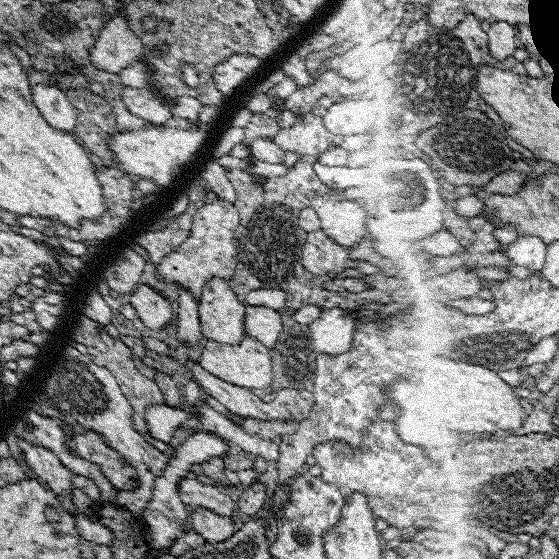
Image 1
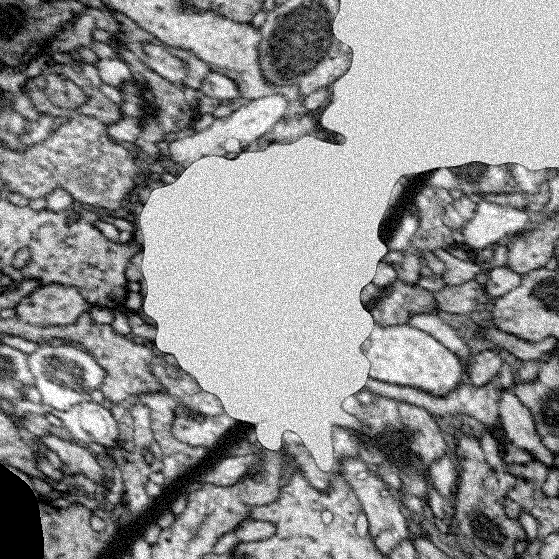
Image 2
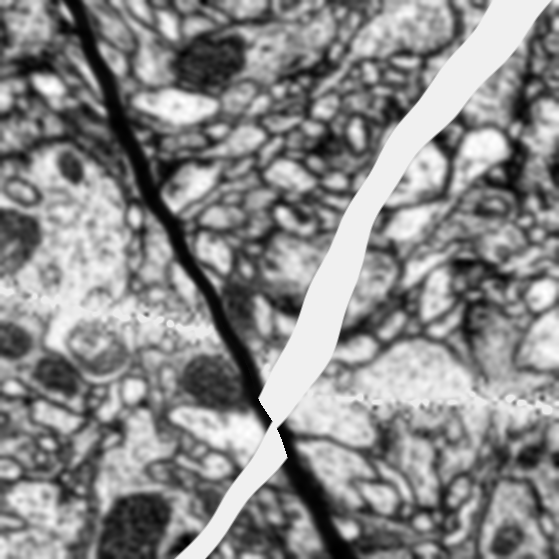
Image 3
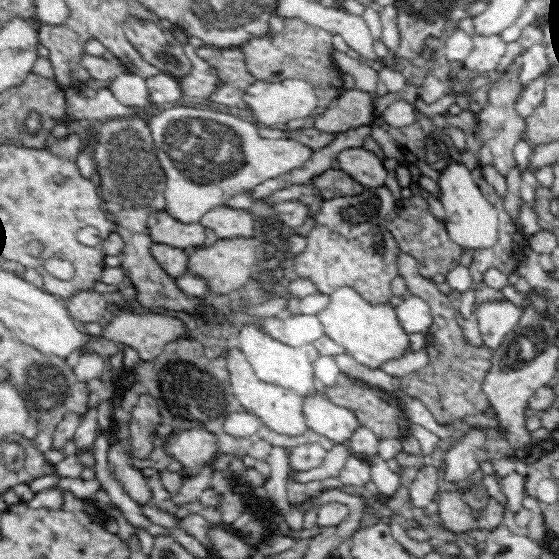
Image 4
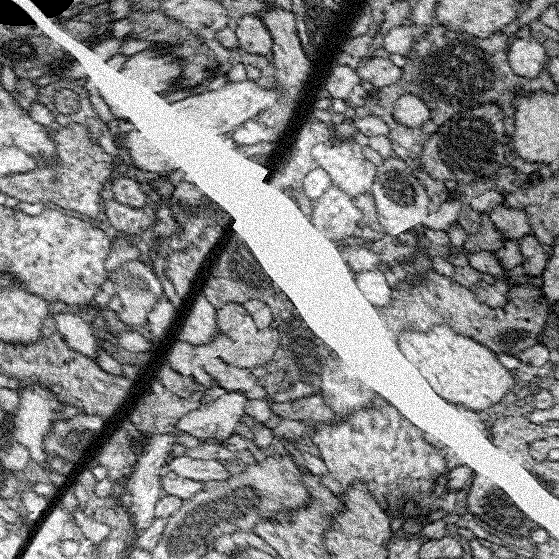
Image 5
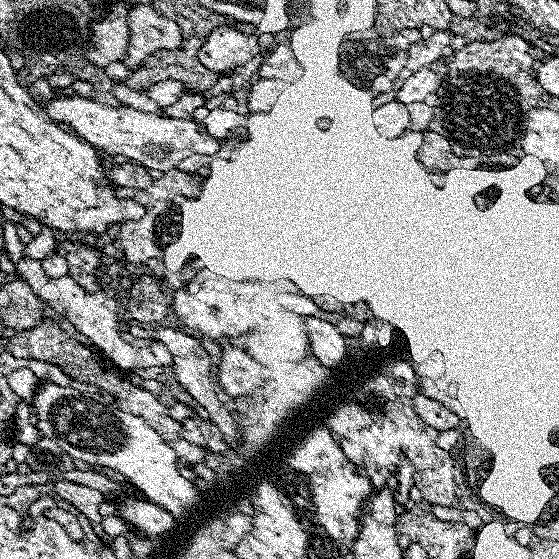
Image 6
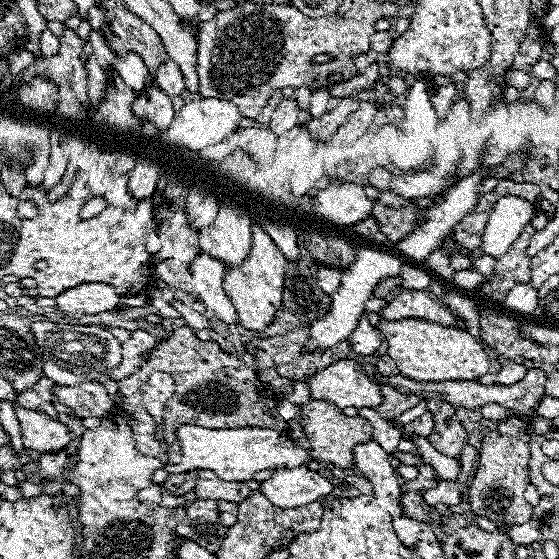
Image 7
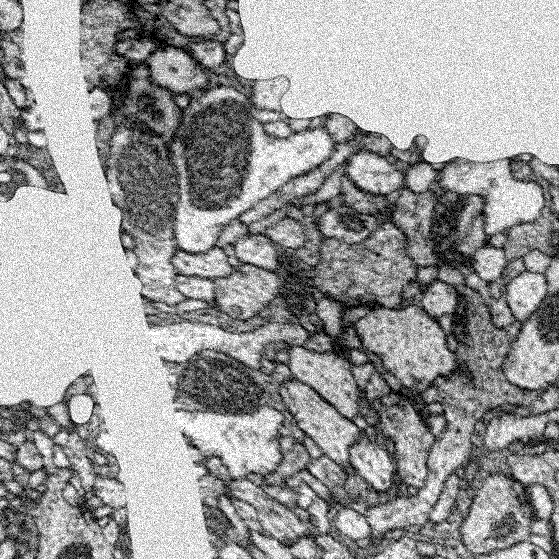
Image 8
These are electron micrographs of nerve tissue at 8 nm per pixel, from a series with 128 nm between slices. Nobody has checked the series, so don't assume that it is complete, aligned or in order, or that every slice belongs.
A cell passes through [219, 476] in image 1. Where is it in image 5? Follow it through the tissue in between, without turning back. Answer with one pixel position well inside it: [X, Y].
[156, 411]

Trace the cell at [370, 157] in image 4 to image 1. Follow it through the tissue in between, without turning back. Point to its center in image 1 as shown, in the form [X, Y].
[340, 217]

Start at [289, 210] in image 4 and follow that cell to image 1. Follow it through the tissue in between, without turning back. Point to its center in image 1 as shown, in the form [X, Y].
[212, 250]

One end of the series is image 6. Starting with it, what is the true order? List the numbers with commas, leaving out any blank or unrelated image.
6, 1, 5, 2, 7, 3, 8, 4

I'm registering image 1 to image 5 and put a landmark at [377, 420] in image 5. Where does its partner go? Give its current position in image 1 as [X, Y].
[364, 423]

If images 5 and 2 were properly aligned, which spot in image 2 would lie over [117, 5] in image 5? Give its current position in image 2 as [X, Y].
[97, 8]

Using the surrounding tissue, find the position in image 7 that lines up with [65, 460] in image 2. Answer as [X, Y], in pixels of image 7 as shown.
[34, 442]

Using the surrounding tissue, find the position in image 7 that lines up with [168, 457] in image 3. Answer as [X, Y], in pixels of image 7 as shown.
[152, 476]

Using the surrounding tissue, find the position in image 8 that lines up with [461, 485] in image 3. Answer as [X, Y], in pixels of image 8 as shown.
[457, 474]

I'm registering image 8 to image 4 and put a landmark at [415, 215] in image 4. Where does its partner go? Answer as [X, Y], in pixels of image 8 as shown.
[434, 211]

